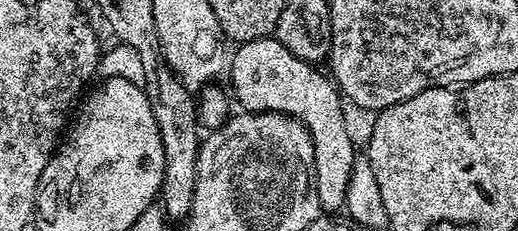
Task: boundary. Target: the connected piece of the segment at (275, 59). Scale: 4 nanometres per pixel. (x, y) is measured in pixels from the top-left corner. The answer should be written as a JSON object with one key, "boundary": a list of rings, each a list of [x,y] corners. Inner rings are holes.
{"boundary":[[[274,36],[249,40],[238,43],[234,47],[235,55],[229,58],[229,74],[231,70],[230,93],[240,102],[244,111],[252,114],[289,114],[297,116],[309,132],[313,140],[313,154],[315,156],[315,187],[319,193],[319,209],[323,212],[342,211],[345,207],[345,194],[349,192],[349,176],[353,172],[353,164],[357,157],[355,142],[351,139],[351,130],[347,127],[347,118],[343,115],[344,99],[341,97],[339,87],[326,73],[319,71],[318,65],[301,60],[285,48],[279,39]]]}

